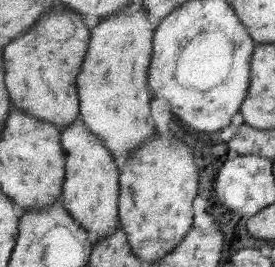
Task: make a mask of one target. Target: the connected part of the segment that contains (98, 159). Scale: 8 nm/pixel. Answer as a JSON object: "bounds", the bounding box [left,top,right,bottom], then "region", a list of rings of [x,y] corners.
{"bounds":[62,124,121,242],"region":[[[74,124],[66,128],[62,134],[62,146],[65,147],[67,158],[62,203],[90,231],[95,242],[104,239],[121,224],[121,164],[114,153],[106,148],[102,137],[94,136],[94,132],[86,124]]]}

